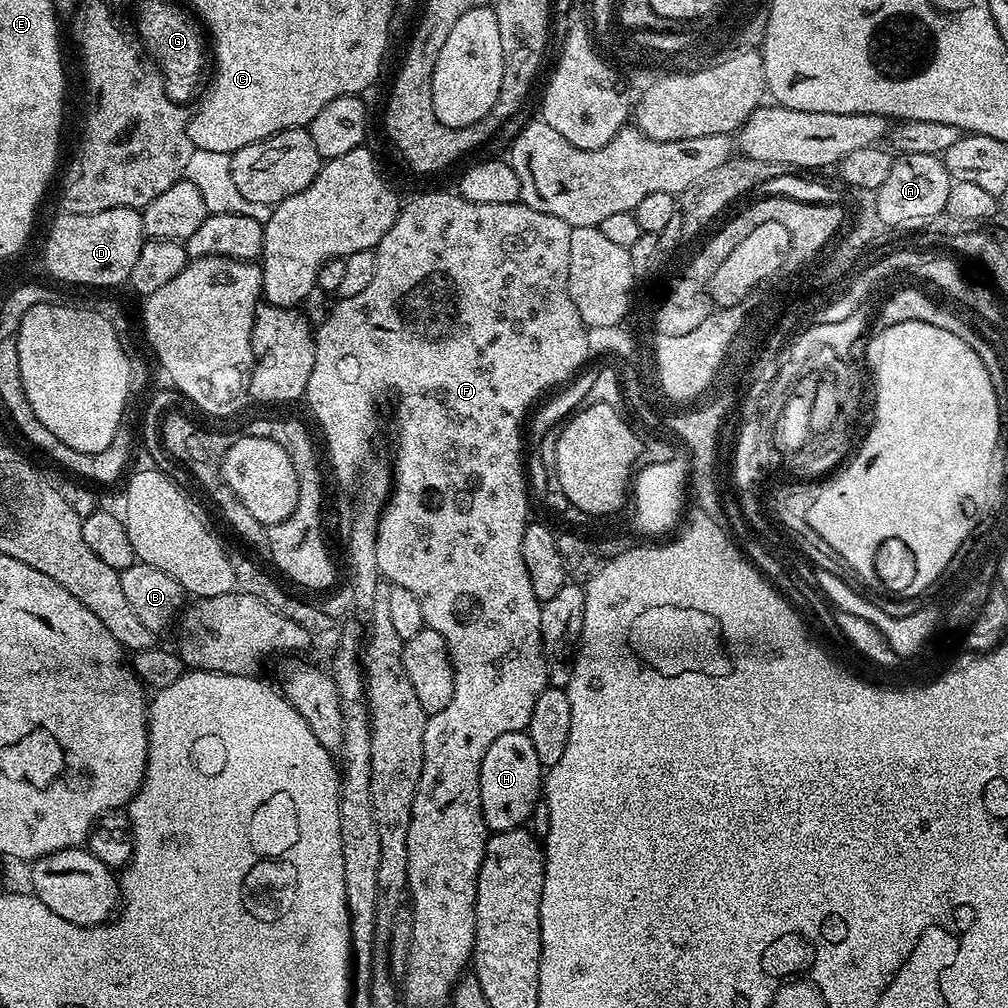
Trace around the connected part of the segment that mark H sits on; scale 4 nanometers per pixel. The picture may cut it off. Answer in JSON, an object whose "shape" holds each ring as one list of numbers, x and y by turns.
{"shape":[[527,731,511,732,502,734,502,738,494,738,480,767,480,801,484,824,489,833,527,825,532,819,534,806,541,798,542,765,538,762,538,753]]}

